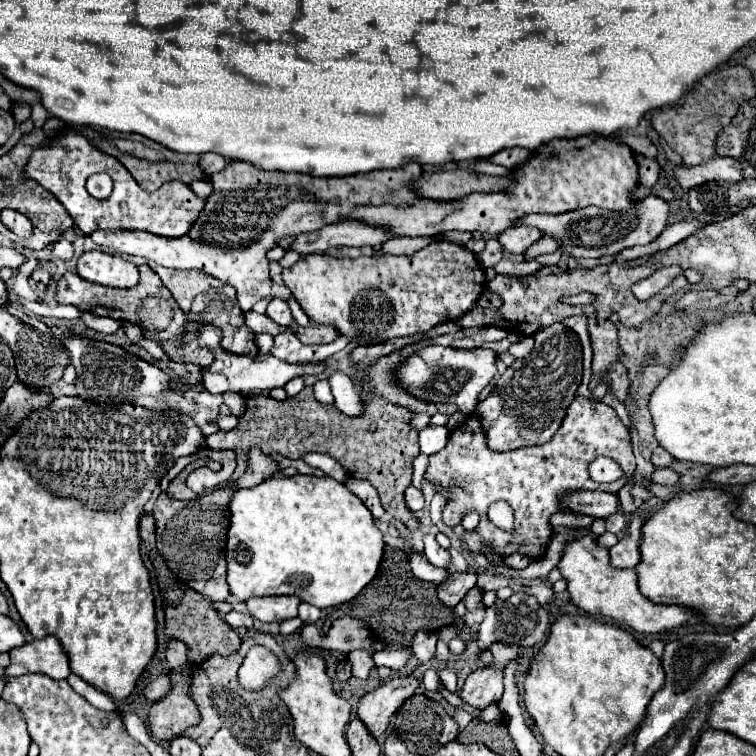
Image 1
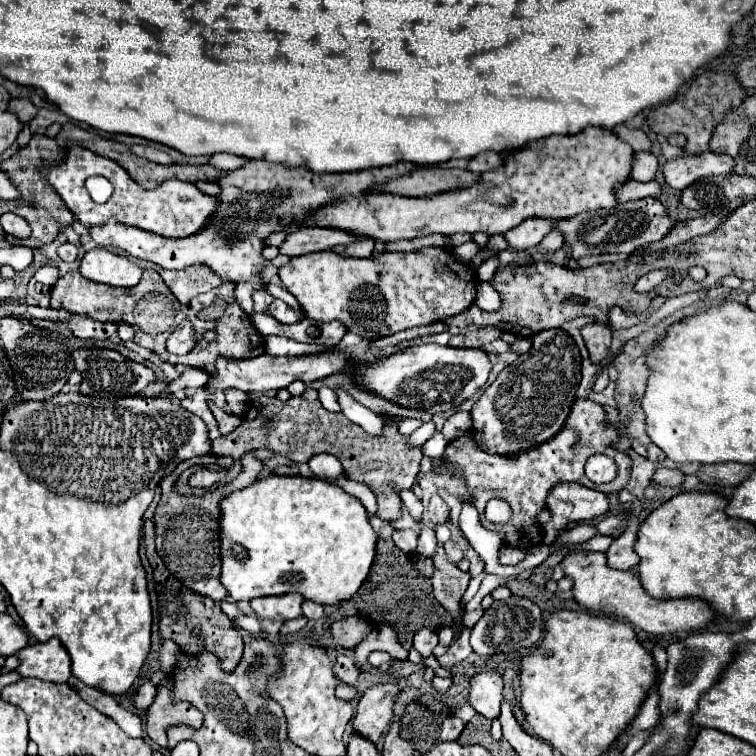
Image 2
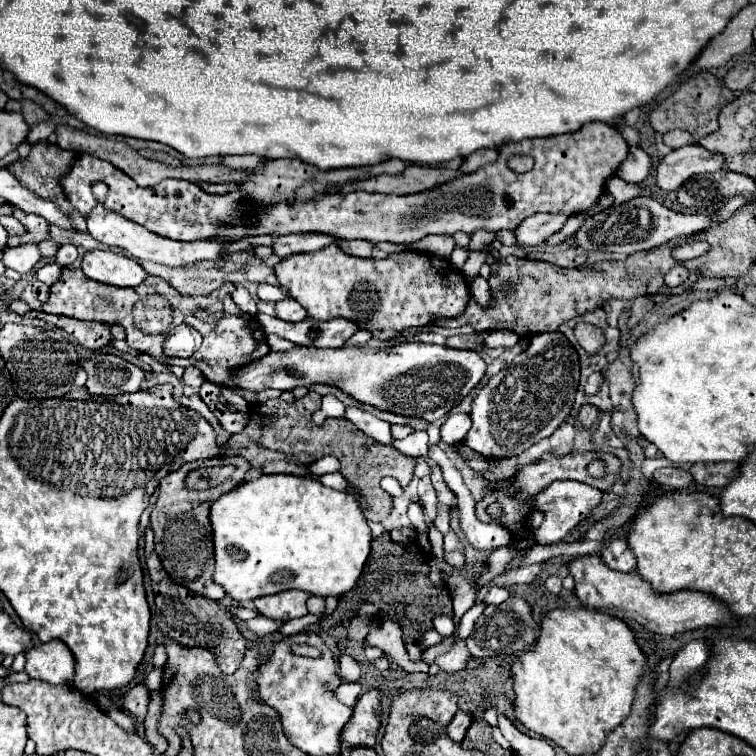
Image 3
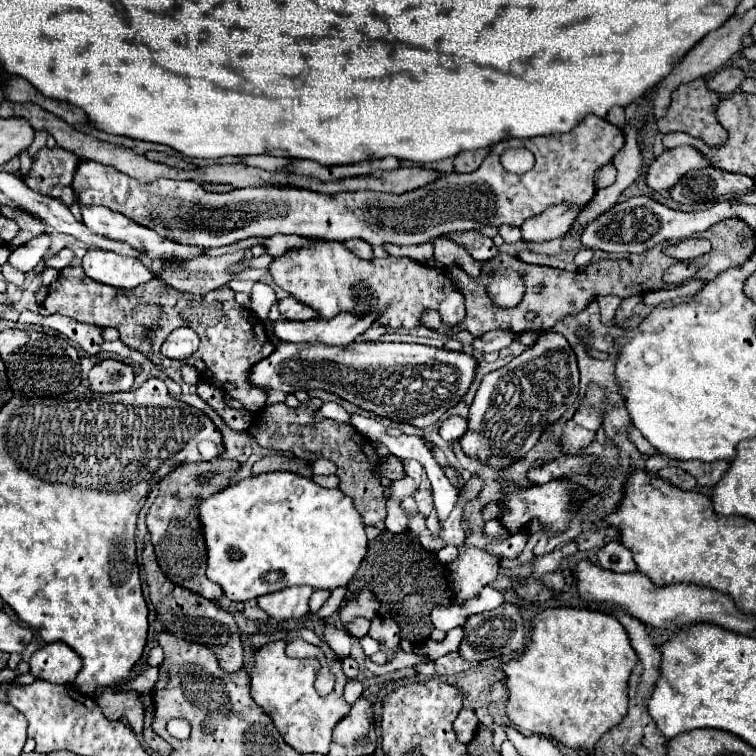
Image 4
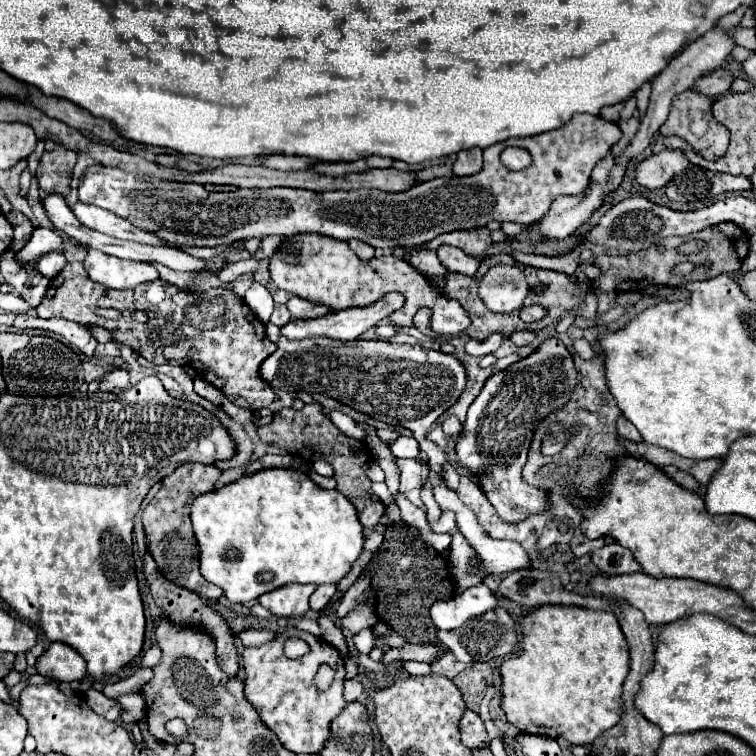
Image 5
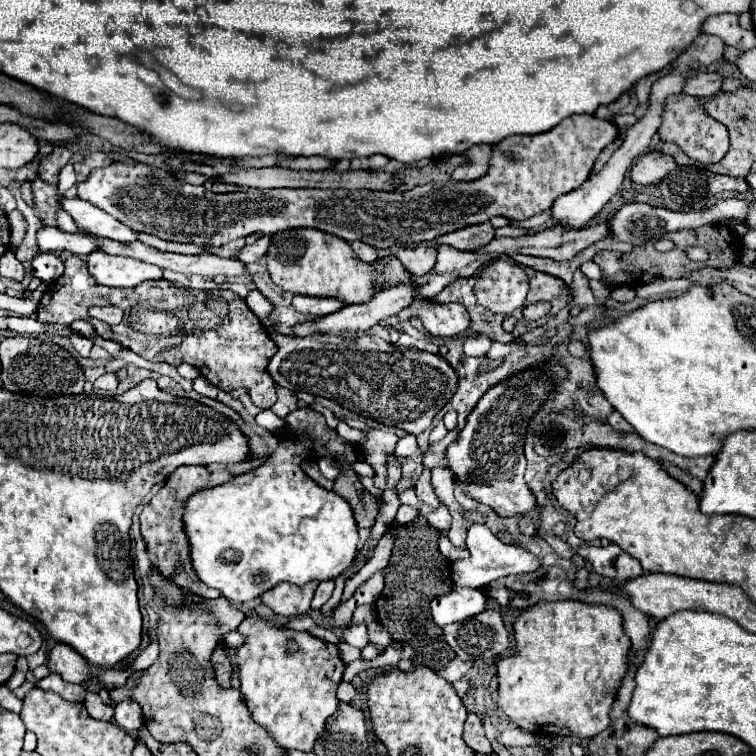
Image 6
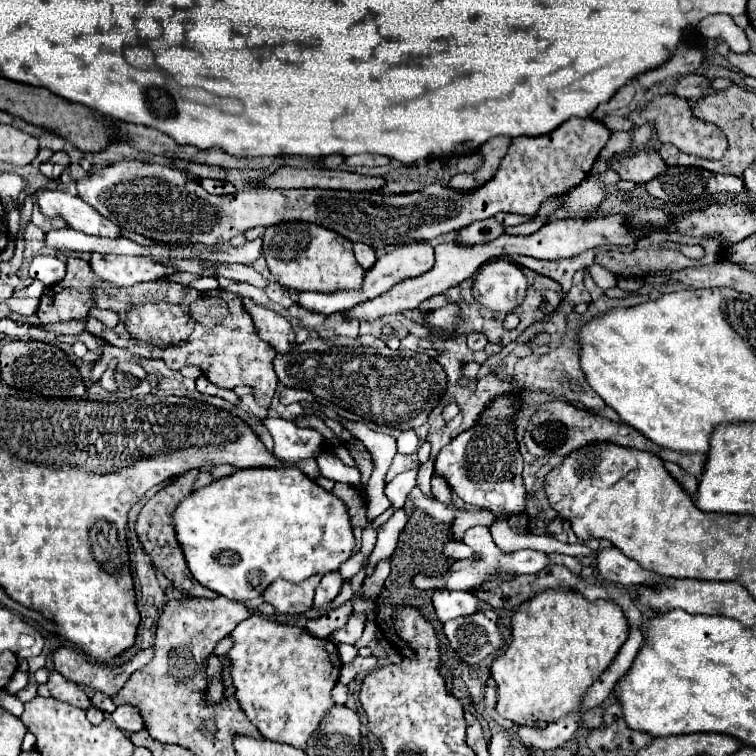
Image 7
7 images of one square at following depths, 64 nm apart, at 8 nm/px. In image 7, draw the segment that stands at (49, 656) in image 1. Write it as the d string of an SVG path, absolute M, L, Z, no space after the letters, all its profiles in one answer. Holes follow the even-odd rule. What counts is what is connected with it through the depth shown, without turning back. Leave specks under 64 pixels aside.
M62 646L54 652L52 664L54 664L54 670L58 670L66 680L92 686L94 690L100 690L100 692L112 696L124 686L124 682L138 668L144 668L152 660L152 652L154 652L154 646L148 646L146 650L140 650L134 656L134 660L130 660L122 666L110 668L106 664L90 662L86 656L78 656L76 650Z

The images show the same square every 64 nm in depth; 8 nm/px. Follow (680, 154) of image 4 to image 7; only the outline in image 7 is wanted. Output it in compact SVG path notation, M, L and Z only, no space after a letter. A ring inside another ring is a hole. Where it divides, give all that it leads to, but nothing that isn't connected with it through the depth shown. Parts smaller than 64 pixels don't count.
M644 148L642 152L636 152L634 156L628 156L622 162L618 162L614 168L622 180L646 184L646 182L654 180L656 176L660 176L668 168L668 164L660 158L660 154L656 150Z

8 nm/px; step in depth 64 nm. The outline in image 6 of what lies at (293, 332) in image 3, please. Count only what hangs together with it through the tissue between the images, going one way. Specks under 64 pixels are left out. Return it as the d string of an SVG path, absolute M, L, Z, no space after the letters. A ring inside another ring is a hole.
M396 286L396 288L388 288L378 292L368 304L360 304L360 306L348 306L348 308L340 308L334 314L322 316L318 320L310 320L310 322L300 322L296 326L292 326L294 336L308 336L308 334L358 334L364 332L368 328L372 328L374 324L382 322L388 316L398 314L402 308L406 308L412 302L412 296L416 296L416 290L412 286Z

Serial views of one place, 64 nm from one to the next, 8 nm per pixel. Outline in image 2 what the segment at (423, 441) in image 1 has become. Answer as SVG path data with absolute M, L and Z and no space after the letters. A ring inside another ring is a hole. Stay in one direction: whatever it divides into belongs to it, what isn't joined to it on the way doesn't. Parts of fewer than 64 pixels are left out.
M436 432L432 438L428 438L428 440L422 444L422 452L424 452L424 456L428 456L428 458L442 456L446 444L448 444L448 442L446 442L444 434L442 434L442 432Z

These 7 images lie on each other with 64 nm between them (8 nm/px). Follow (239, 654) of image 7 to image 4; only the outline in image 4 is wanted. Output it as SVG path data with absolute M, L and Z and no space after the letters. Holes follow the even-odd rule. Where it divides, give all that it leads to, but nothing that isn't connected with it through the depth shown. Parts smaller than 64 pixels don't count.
M298 628L296 636L310 642L310 644L314 644L314 646L318 646L326 654L328 666L330 666L332 674L336 676L336 686L334 686L332 694L320 696L314 688L316 676L322 668L322 664L318 660L314 660L314 658L304 658L304 660L288 658L286 652L284 652L286 642L276 640L276 642L264 644L260 648L260 652L256 654L256 658L254 658L254 672L250 672L252 698L256 700L256 704L260 704L272 716L276 728L280 730L280 734L284 736L284 740L292 748L296 748L302 754L308 754L308 752L328 754L330 742L332 742L332 730L350 712L350 706L342 698L342 690L344 690L344 684L346 684L348 678L342 672L340 658L334 654L334 650L324 640L320 640L314 634L314 630Z

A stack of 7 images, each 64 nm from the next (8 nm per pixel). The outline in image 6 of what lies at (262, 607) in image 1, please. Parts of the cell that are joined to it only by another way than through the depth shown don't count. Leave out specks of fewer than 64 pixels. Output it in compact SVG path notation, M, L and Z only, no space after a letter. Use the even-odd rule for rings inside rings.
M282 582L276 588L264 592L262 604L274 610L278 616L304 616L310 610L310 600L314 596L314 590L318 588L318 582L310 582L306 586L296 586L290 582Z

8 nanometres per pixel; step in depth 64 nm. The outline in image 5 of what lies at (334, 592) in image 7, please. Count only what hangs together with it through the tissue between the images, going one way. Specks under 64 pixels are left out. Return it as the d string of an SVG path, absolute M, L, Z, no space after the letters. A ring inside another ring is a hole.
M326 584L326 586L318 586L316 588L316 592L310 596L310 608L312 610L322 610L328 602L330 602L330 598L334 596L334 592L336 592L336 586L332 586L332 584Z

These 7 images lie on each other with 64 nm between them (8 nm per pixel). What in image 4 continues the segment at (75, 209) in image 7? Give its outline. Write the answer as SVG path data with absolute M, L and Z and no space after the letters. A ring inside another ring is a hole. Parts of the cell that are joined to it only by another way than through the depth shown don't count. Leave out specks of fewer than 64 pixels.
M88 206L88 208L82 208L82 222L96 234L108 238L108 240L114 240L114 242L124 242L128 246L132 246L134 250L138 250L138 254L142 258L152 258L152 260L178 260L178 262L188 262L188 260L194 260L198 256L202 256L206 252L206 248L202 246L184 246L184 244L176 244L174 240L168 240L168 238L162 238L158 236L156 232L152 232L150 228L144 228L132 220L128 220L124 214L118 214L106 206Z

